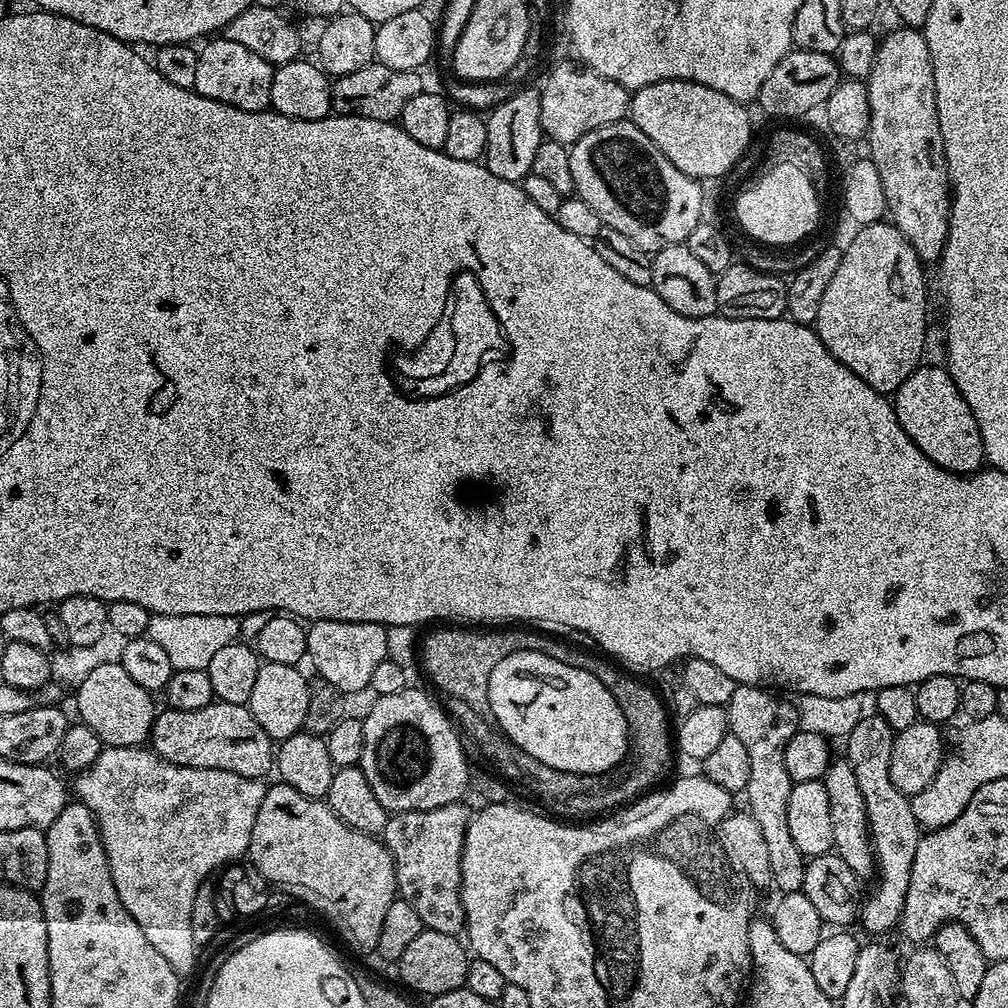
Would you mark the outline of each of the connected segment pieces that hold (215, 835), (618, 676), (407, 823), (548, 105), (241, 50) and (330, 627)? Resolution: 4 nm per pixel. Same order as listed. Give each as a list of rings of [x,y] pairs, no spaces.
[[[137,746],[135,748],[101,747],[95,762],[86,771],[79,773],[75,780],[75,799],[79,803],[86,805],[90,810],[90,814],[94,814],[96,825],[100,831],[100,841],[110,866],[110,878],[114,878],[114,890],[118,890],[118,898],[122,902],[122,906],[126,906],[130,918],[134,918],[134,922],[138,922],[138,930],[142,930],[142,934],[146,934],[146,942],[150,942],[150,946],[154,946],[154,950],[158,950],[158,954],[162,954],[162,958],[166,958],[166,962],[170,962],[170,966],[176,971],[177,976],[187,978],[192,971],[193,975],[198,968],[198,960],[196,964],[198,946],[194,942],[190,924],[194,896],[200,884],[212,876],[210,874],[215,868],[217,870],[223,869],[229,862],[236,862],[232,860],[238,859],[239,856],[243,857],[247,853],[250,834],[254,830],[254,818],[258,818],[258,806],[262,806],[262,798],[266,787],[265,781],[255,776],[234,774],[230,770],[178,766],[169,760],[162,759],[157,752],[152,751],[151,747],[148,746]]]
[[[595,651],[592,652],[585,654],[582,666],[587,672],[594,674],[594,678],[598,678],[598,682],[602,682],[602,686],[606,686],[606,690],[610,690],[610,694],[614,694],[614,698],[626,718],[630,733],[630,756],[631,759],[636,759],[636,772],[625,775],[622,781],[639,797],[659,785],[656,783],[667,774],[668,763],[671,762],[672,756],[674,757],[674,748],[670,743],[670,724],[668,728],[670,712],[660,692],[658,694],[650,685],[635,680],[635,678],[640,678],[629,674],[623,667],[613,663],[611,659],[605,658]]]
[[[467,803],[438,806],[434,810],[414,810],[389,815],[382,833],[384,845],[392,856],[399,899],[410,902],[422,918],[425,929],[456,936],[465,931],[464,907],[460,897],[462,854],[468,833]]]
[[[576,64],[554,65],[544,85],[538,88],[545,137],[569,146],[602,126],[625,119],[630,103],[629,89],[618,86],[618,82],[610,82],[610,78],[602,78],[602,74],[593,72],[587,66]]]
[[[212,38],[205,44],[208,45],[198,51],[198,71],[194,77],[194,91],[211,100],[234,106],[238,110],[265,111],[270,105],[273,65],[268,64],[266,58],[258,58],[254,50],[246,50],[246,46],[238,42]]]
[[[313,620],[307,625],[307,659],[316,667],[315,675],[330,682],[339,692],[365,691],[378,662],[388,659],[387,627],[374,622],[346,622],[345,620]]]

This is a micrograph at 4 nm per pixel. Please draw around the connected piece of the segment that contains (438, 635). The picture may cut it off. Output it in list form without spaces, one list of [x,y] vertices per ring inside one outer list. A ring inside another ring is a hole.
[[[436,626],[432,633],[422,640],[422,668],[428,671],[428,676],[448,695],[452,700],[461,700],[473,706],[484,706],[488,703],[488,691],[490,690],[490,674],[498,662],[502,662],[504,655],[504,636],[498,636],[494,630],[487,632],[471,632],[471,627],[456,626],[460,628],[448,628],[452,626]]]

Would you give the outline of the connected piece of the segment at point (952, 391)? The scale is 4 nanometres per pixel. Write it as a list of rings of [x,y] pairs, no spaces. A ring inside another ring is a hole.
[[[947,367],[917,368],[894,393],[894,407],[902,430],[906,430],[914,446],[918,446],[930,462],[957,474],[981,471],[985,463],[982,434],[978,422],[974,422],[974,414],[970,414],[970,406],[966,406],[966,398],[962,398],[958,386],[954,386],[954,378]]]

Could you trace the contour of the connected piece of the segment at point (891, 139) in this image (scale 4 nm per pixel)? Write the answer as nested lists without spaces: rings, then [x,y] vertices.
[[[896,26],[877,43],[876,60],[866,79],[870,94],[870,126],[866,137],[867,155],[878,166],[878,178],[882,178],[882,190],[888,199],[886,209],[891,223],[914,246],[921,261],[939,261],[944,253],[948,237],[948,219],[952,213],[952,197],[948,179],[948,163],[944,157],[942,130],[938,126],[936,91],[934,90],[934,66],[930,62],[930,50],[926,46],[923,31],[907,26]]]

